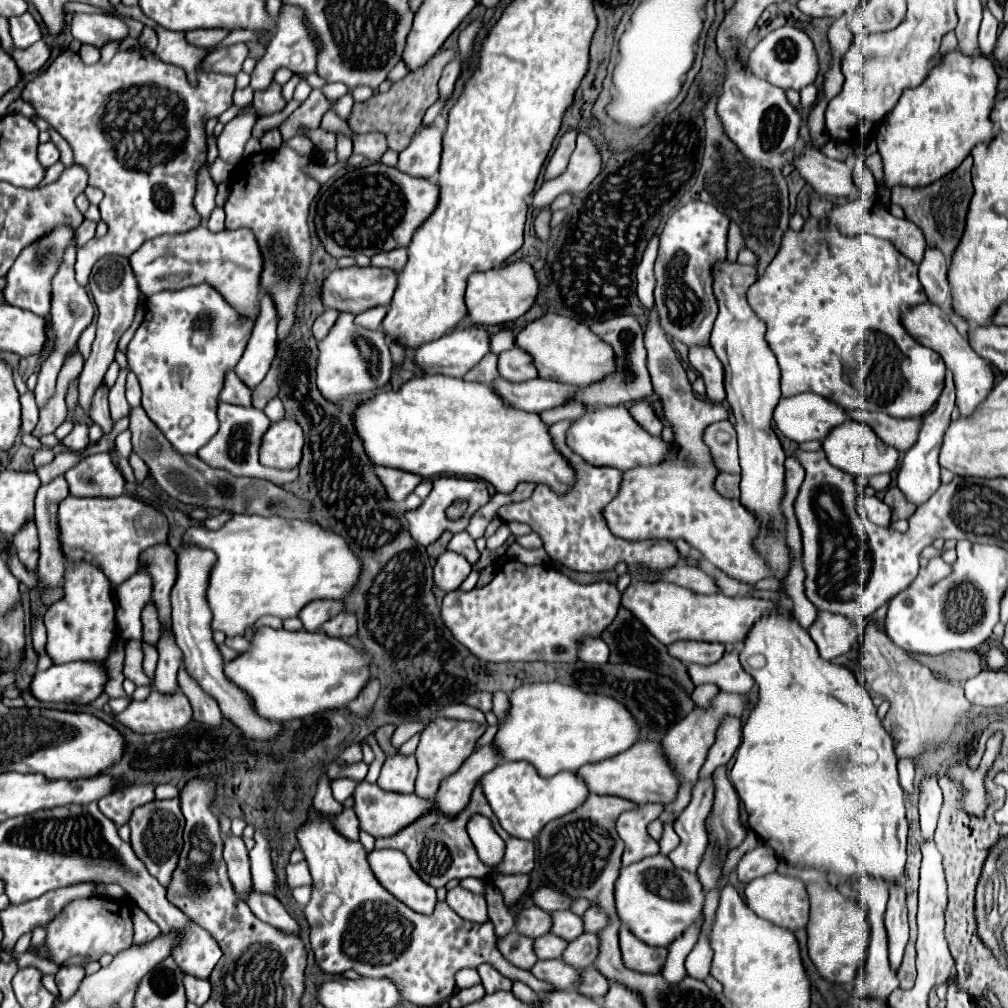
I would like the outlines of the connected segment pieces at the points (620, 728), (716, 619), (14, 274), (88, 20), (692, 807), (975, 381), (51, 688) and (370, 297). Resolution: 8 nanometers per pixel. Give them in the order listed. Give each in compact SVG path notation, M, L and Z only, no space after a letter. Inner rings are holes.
M542 682L542 684L524 684L518 692L510 694L510 716L500 722L500 730L494 738L494 744L502 752L504 760L528 760L538 774L554 776L564 770L576 772L584 764L602 762L626 752L640 738L640 724L630 714L630 710L618 700L604 694L586 694L580 688L566 686L560 682Z
M670 582L652 584L630 584L622 594L622 606L626 606L634 616L656 636L662 644L672 644L676 640L704 640L722 644L742 644L752 630L752 626L766 616L774 614L776 604L762 598L730 598L724 594L694 594L686 588L674 586Z
M66 224L66 226L52 228L48 234L44 234L42 238L34 240L30 246L26 246L20 252L20 256L14 260L14 264L8 270L8 274L4 276L4 280L6 280L6 284L2 288L4 300L10 306L16 306L16 308L34 312L36 316L48 318L50 316L50 296L52 296L52 288L50 286L52 286L52 278L58 272L58 268L62 264L62 254L72 244L74 236L76 236L76 230L70 228L70 224Z
M74 14L70 22L70 32L82 44L102 48L112 40L124 40L130 30L128 24L120 18L100 14Z
M712 774L694 782L692 800L686 810L676 818L674 830L680 836L680 846L668 854L668 858L684 870L696 872L700 856L708 844L704 822L714 804L714 778Z
M930 302L914 306L902 314L902 322L904 322L906 330L918 338L920 344L930 346L932 350L936 350L942 356L946 368L954 376L956 406L962 416L972 416L976 412L976 408L988 398L988 394L994 388L994 368L990 364L986 364L986 360L982 360L982 356L978 356L972 350L972 346L968 344L968 340L964 336L958 334L956 326L950 322L948 314L940 306L930 304Z
M68 662L60 666L50 666L46 672L36 672L32 680L32 694L42 702L64 702L64 704L90 704L102 692L110 680L104 662Z
M376 266L338 268L326 278L326 284L322 290L322 302L326 308L334 308L338 312L360 314L374 306L388 306L394 296L396 284L398 284L398 274L392 272L390 268L376 268Z

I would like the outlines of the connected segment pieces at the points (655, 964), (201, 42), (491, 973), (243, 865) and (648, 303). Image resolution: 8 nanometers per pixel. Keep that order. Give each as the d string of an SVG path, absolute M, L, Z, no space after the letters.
M620 926L620 948L626 968L636 972L660 974L666 962L666 948L654 948L644 944L636 936L630 936L630 930L626 926Z
M186 32L186 42L198 48L214 48L214 44L218 44L224 36L228 36L228 32Z
M480 964L476 970L478 970L480 978L482 978L482 986L486 990L486 994L496 992L496 990L510 990L512 988L512 980L502 976L494 966Z
M224 838L224 860L228 864L228 878L236 890L236 896L246 902L246 894L252 892L250 860L242 838Z
M654 236L642 256L642 262L638 266L638 272L636 272L636 278L638 278L638 300L646 306L646 308L654 308L654 286L656 286L656 280L654 280L654 260L656 260L656 252L658 252L658 238Z

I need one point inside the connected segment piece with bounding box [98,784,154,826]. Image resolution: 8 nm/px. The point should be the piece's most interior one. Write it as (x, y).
(119, 808)

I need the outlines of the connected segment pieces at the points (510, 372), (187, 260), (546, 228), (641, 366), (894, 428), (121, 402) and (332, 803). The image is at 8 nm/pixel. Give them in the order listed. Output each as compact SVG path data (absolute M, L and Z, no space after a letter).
M522 348L502 352L502 356L498 356L498 370L500 378L514 384L538 378L538 370L534 368L534 358Z
M204 226L190 230L188 234L162 234L146 244L142 244L130 258L138 290L144 296L156 292L180 290L186 286L208 282L214 286L230 306L234 306L242 316L258 316L258 272L262 268L262 258L258 256L258 246L254 244L254 234L248 228L210 232Z
M542 208L534 220L534 230L536 236L546 242L550 238L550 218L552 218L552 210L550 208Z
M614 316L604 322L594 322L592 332L598 336L604 336L602 340L608 340L610 346L614 346L614 352L618 356L618 372L614 376L608 376L606 380L600 380L598 384L592 384L590 388L584 388L578 392L576 402L586 402L586 404L604 404L604 406L616 406L616 404L626 404L634 400L644 400L652 394L652 384L650 376L646 370L646 346L644 346L644 330L636 316Z
M852 410L848 414L850 414L852 420L870 424L870 428L874 428L874 432L886 444L890 444L892 448L898 448L900 452L906 452L916 444L918 432L920 432L920 426L922 426L920 418L902 420L902 418L886 416L882 412L858 412L858 410Z
M120 370L120 376L118 376L116 384L110 388L108 396L110 414L112 414L114 422L118 422L120 418L126 418L130 414L130 406L124 396L124 384L126 384L126 372Z
M322 778L322 780L320 780L312 804L314 804L314 808L318 808L318 812L324 812L326 816L336 816L336 814L342 812L342 804L336 802L334 796L332 796L330 780L328 780L328 778Z

